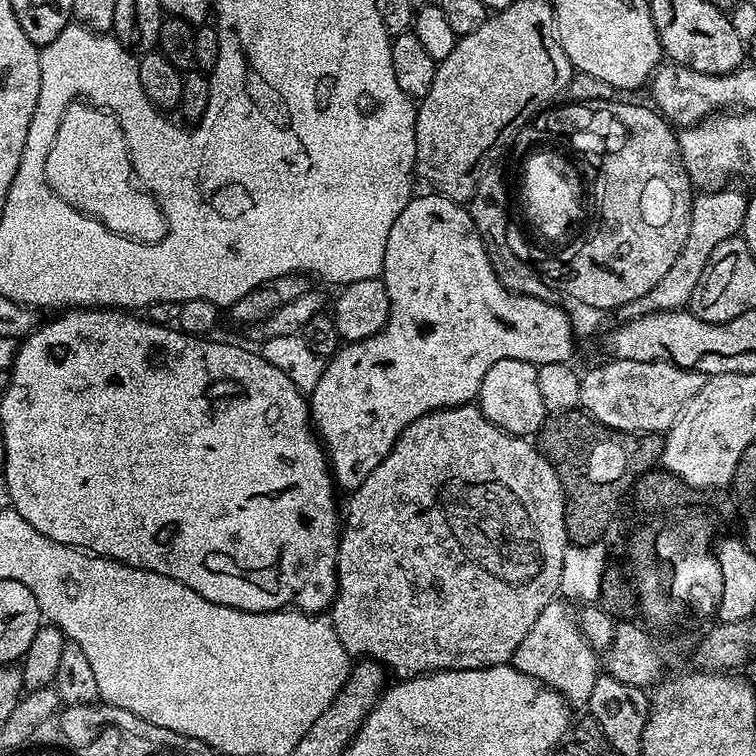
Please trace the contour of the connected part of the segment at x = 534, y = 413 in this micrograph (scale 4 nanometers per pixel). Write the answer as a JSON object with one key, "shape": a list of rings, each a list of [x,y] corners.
{"shape":[[[514,358],[494,362],[494,366],[486,370],[486,378],[482,378],[478,407],[486,418],[490,418],[490,422],[494,422],[494,426],[506,430],[510,435],[535,437],[546,423],[542,394],[538,391],[537,365]]]}

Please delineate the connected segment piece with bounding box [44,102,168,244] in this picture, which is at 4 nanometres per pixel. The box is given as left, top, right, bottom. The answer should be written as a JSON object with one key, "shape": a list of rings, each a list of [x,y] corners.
{"shape":[[[77,102],[64,111],[54,134],[54,146],[50,146],[50,154],[46,154],[44,177],[48,188],[62,202],[108,227],[116,235],[125,236],[139,244],[157,244],[168,233],[168,220],[164,217],[164,211],[134,179],[132,159],[120,124],[111,112],[103,108],[87,102]]]}

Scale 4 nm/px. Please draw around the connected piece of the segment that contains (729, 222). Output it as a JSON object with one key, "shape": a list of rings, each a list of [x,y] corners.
{"shape":[[[725,186],[715,190],[704,190],[693,199],[690,230],[686,234],[686,242],[674,258],[674,266],[666,270],[662,282],[650,290],[641,300],[631,305],[632,316],[645,316],[647,312],[671,312],[680,310],[691,301],[694,290],[698,286],[698,278],[702,278],[702,270],[706,270],[706,262],[710,262],[710,254],[714,254],[714,246],[726,242],[726,238],[737,235],[744,227],[748,196],[740,193],[736,186]]]}

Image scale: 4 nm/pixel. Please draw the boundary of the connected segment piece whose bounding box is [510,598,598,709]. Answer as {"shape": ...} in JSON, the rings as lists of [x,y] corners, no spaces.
{"shape":[[[563,599],[551,600],[546,610],[538,614],[534,626],[530,626],[526,638],[522,638],[522,646],[514,650],[510,663],[522,674],[540,681],[543,687],[553,688],[573,709],[583,709],[590,693],[594,691],[598,675],[598,653],[586,642],[577,613],[571,612],[566,605]]]}

